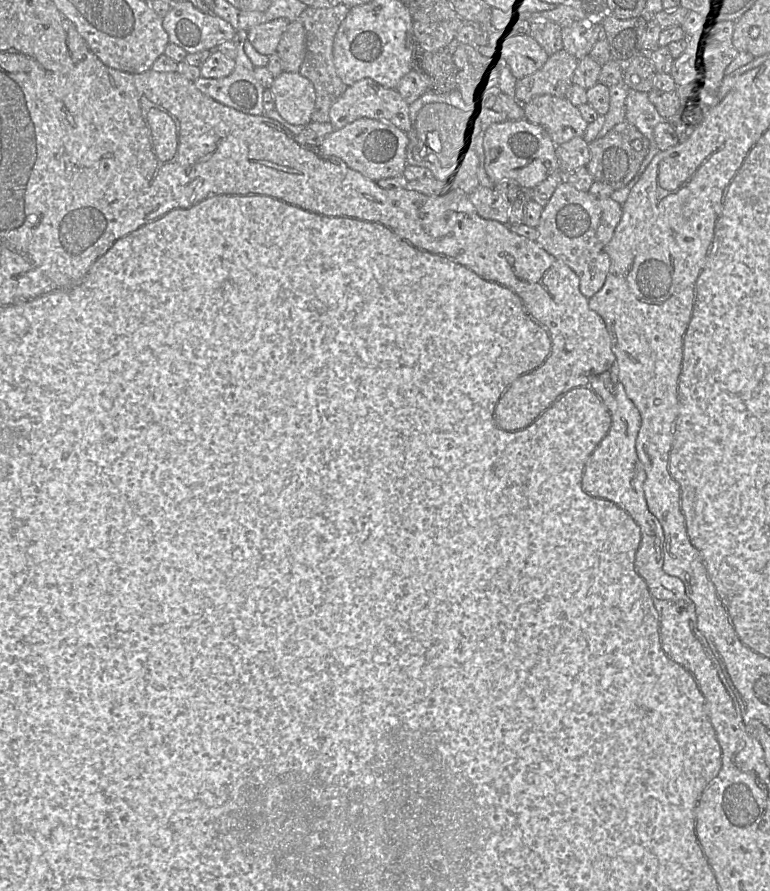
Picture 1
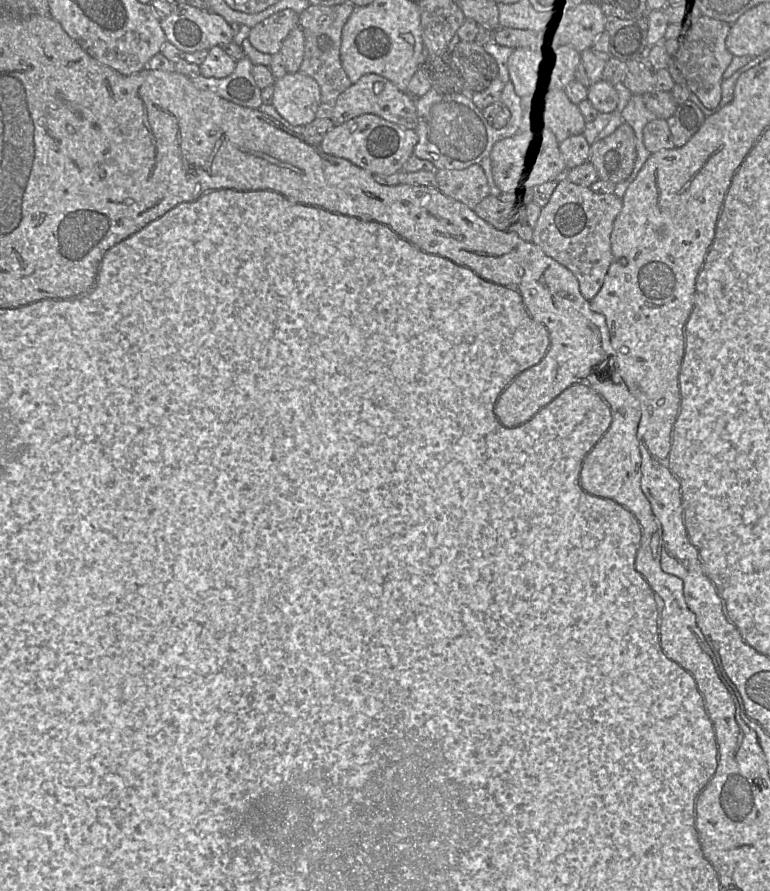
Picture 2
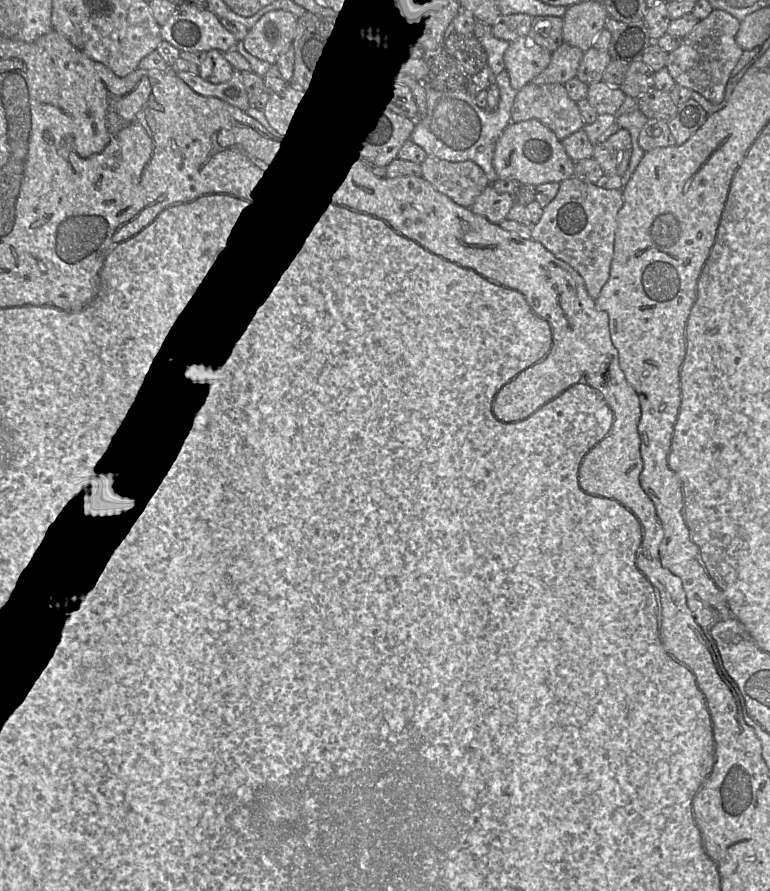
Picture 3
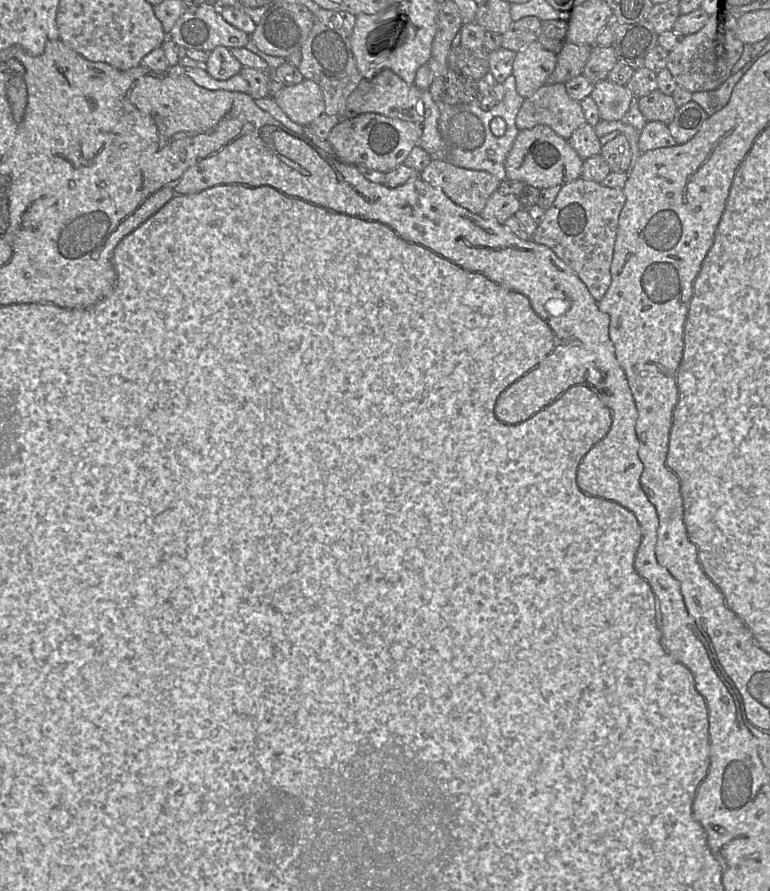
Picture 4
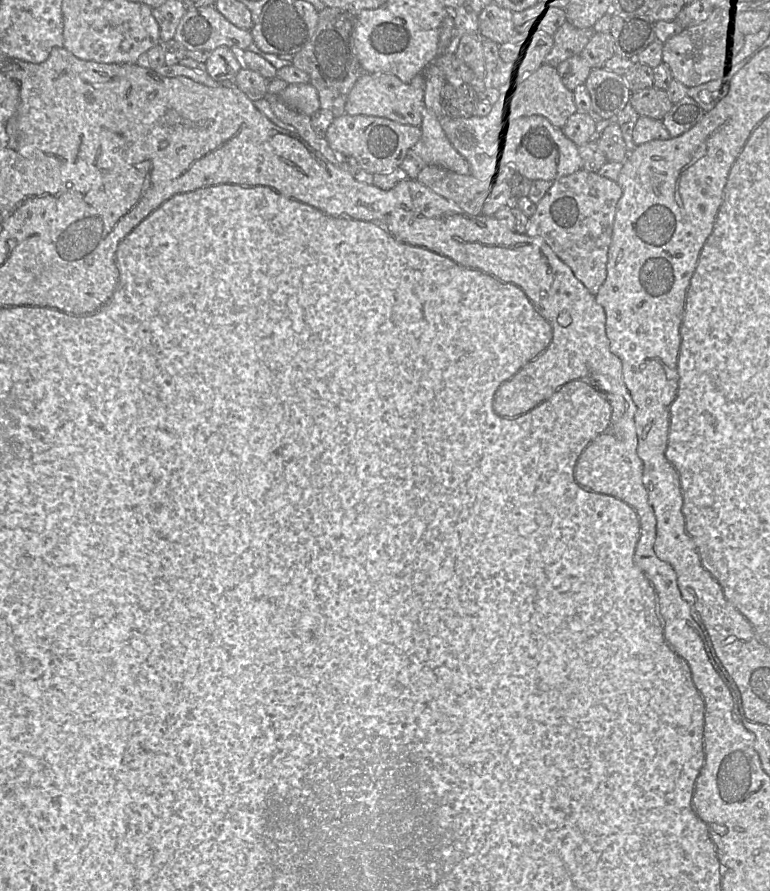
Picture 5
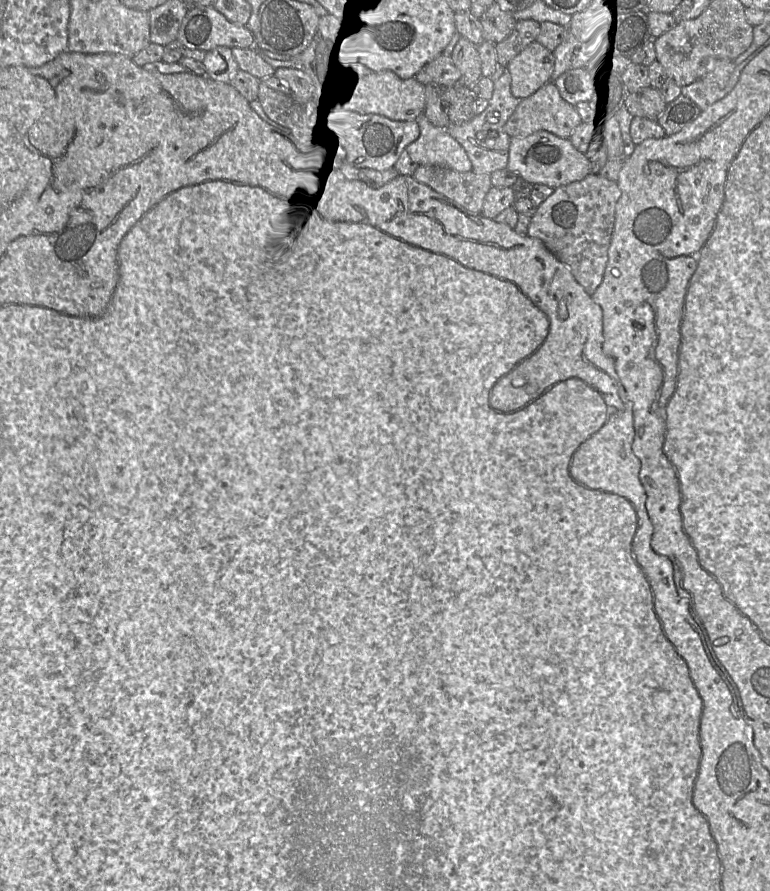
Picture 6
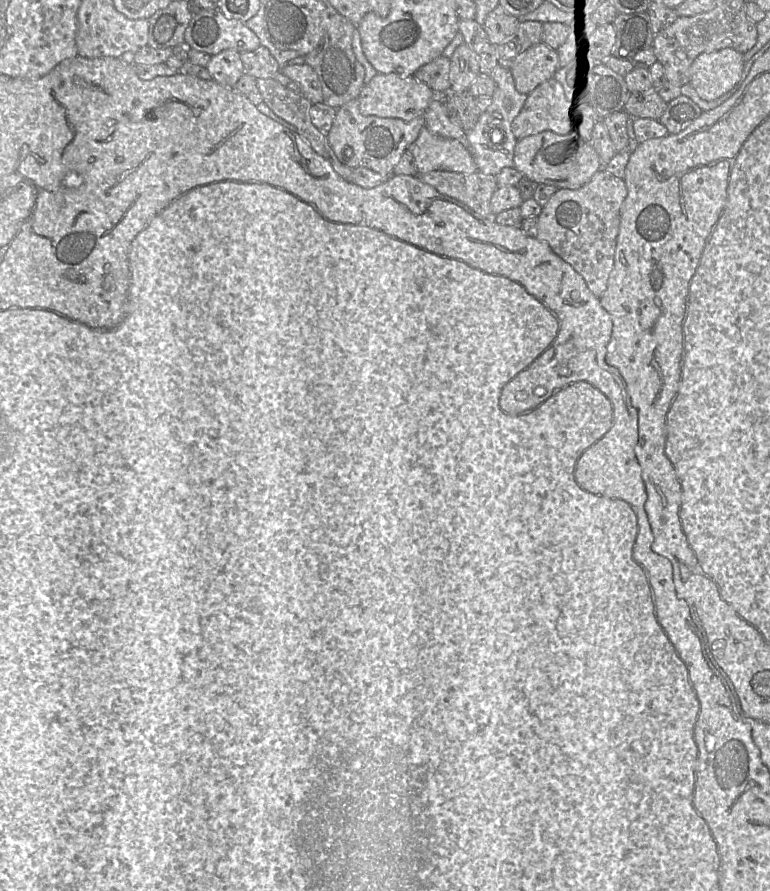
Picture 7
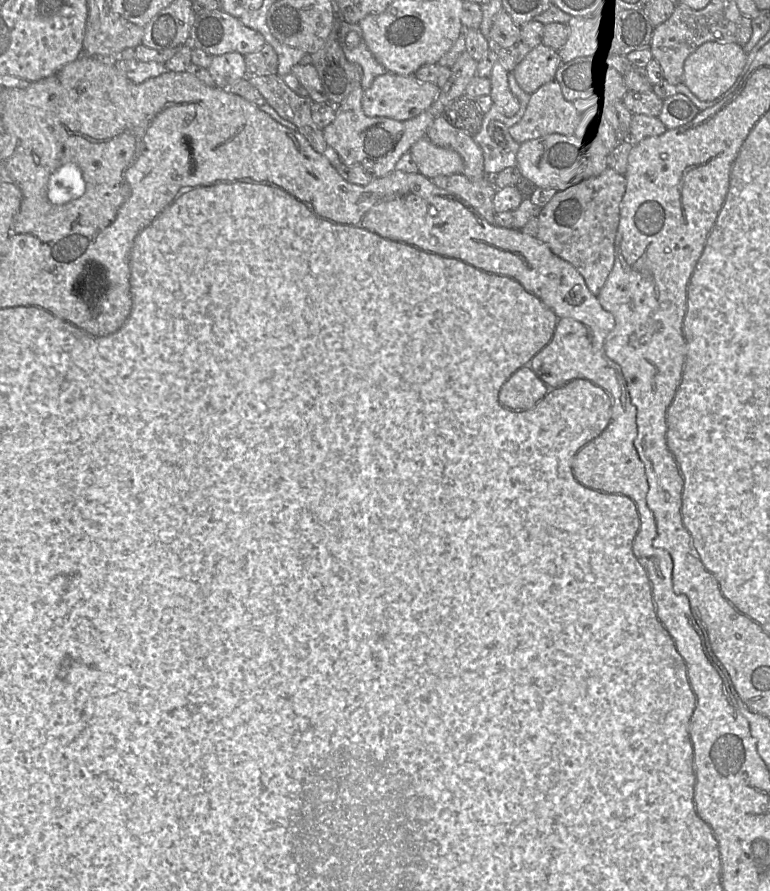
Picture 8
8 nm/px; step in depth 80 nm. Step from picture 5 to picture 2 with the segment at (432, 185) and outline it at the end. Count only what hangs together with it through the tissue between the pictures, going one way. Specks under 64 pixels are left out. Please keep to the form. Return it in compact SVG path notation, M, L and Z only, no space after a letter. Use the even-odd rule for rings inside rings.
M478 164L464 169L435 170L437 189L444 195L469 205L473 193L484 183L484 176Z

